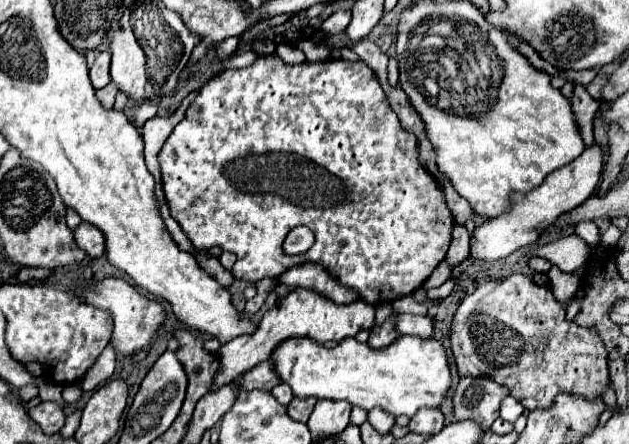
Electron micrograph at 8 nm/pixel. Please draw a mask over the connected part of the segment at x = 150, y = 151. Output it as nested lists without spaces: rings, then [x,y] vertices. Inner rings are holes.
[[[195,90],[188,94],[182,101],[182,105],[170,115],[170,117],[152,117],[144,123],[144,157],[146,157],[146,167],[148,171],[154,175],[156,183],[160,183],[160,169],[158,169],[158,161],[156,161],[156,155],[162,147],[162,143],[168,139],[168,135],[172,133],[174,125],[180,123],[184,119],[184,113],[186,113],[186,107],[189,107],[190,103],[194,101],[198,90]]]

